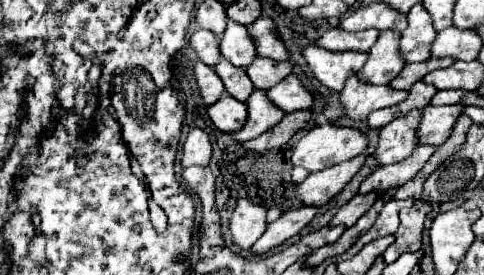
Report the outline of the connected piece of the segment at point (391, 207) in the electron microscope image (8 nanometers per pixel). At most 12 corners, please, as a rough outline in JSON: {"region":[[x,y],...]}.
{"region":[[414,199],[388,201],[376,223],[360,237],[358,251],[366,243],[396,233],[398,211],[412,207]]}

